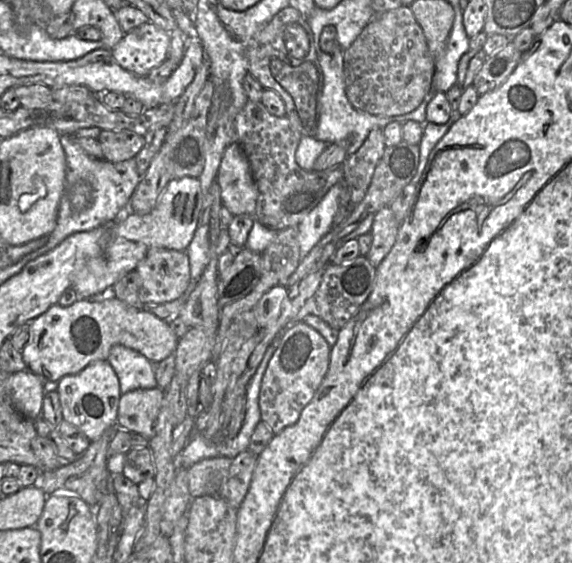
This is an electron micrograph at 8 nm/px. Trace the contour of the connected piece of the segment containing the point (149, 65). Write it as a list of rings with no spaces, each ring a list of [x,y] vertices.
[[[148,21],[130,32],[112,49],[112,56],[127,72],[147,77],[168,57],[170,38],[166,32]]]

